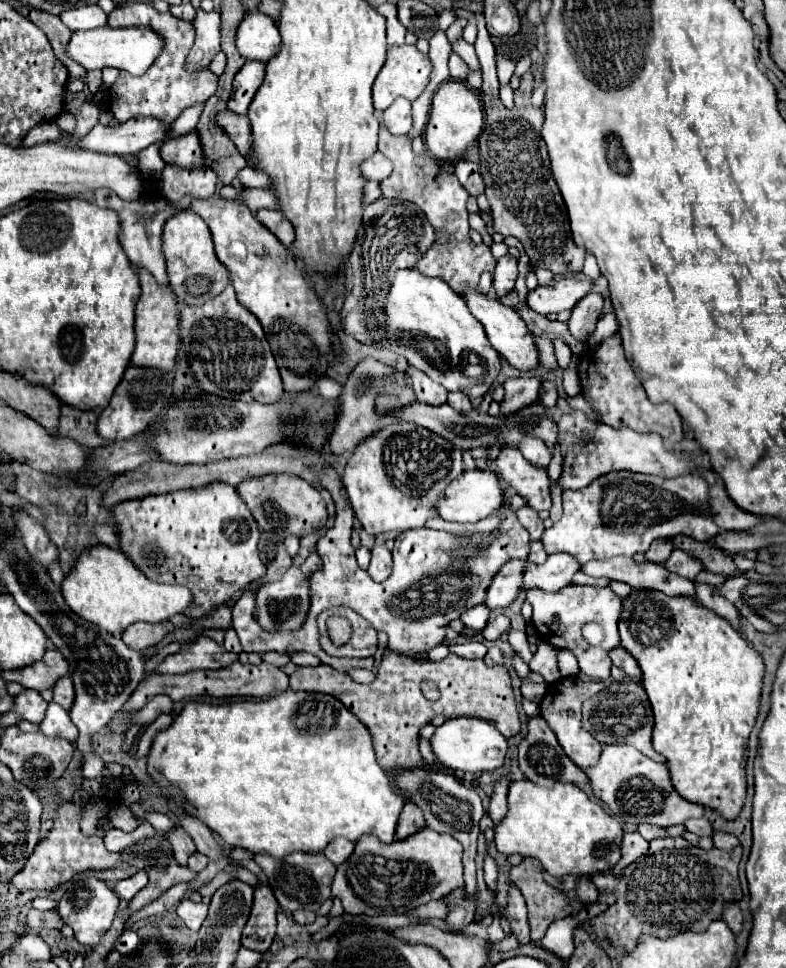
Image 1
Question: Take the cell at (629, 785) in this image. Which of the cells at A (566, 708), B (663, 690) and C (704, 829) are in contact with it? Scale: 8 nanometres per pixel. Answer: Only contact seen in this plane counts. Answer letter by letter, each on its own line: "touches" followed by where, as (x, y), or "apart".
A: touches (597, 761)
B: touches (678, 792)
C: touches (692, 817)

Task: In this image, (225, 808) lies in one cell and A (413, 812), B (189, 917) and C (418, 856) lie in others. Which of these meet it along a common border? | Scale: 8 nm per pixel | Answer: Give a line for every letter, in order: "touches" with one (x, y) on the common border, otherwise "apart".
A: touches (397, 819)
B: apart
C: touches (376, 837)

